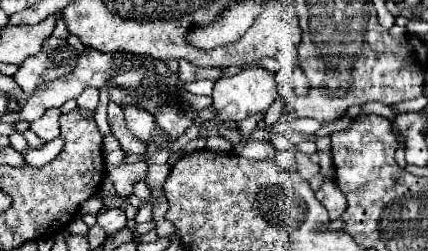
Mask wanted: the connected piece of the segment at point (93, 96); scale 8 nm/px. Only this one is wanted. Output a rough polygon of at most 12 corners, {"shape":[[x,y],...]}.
{"shape":[[83,89],[75,101],[79,107],[95,111],[99,103],[97,89]]}

